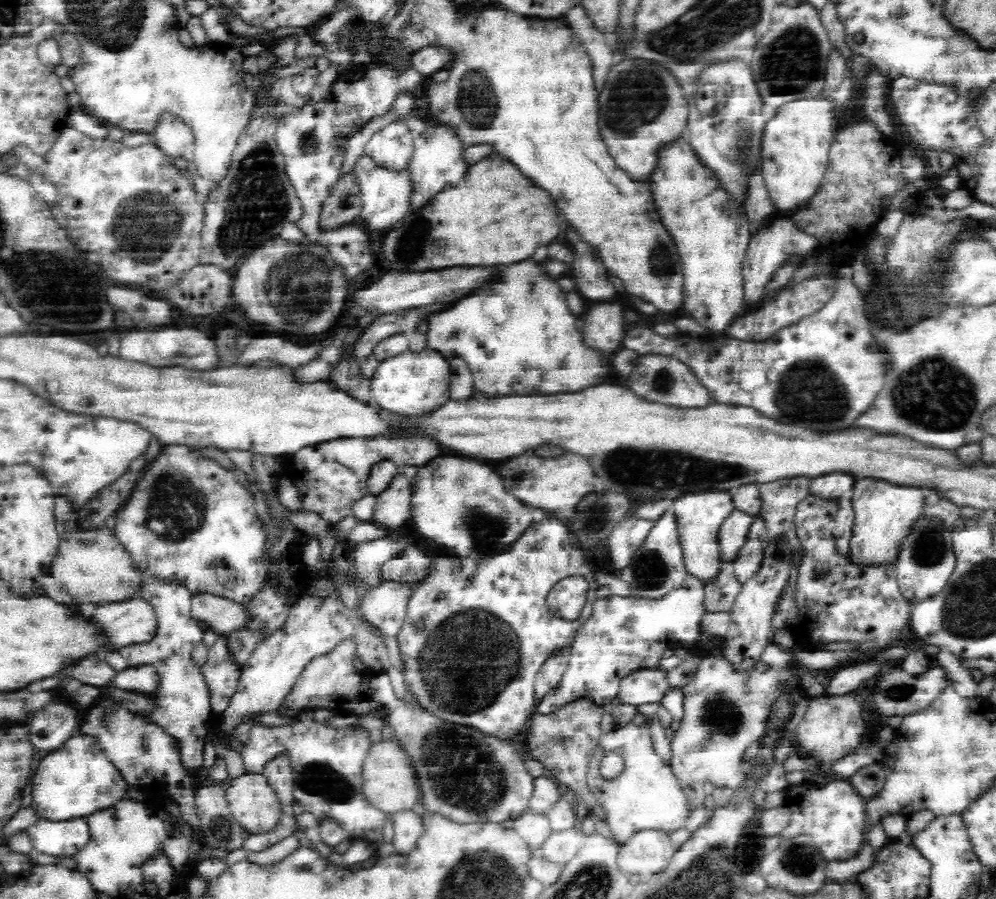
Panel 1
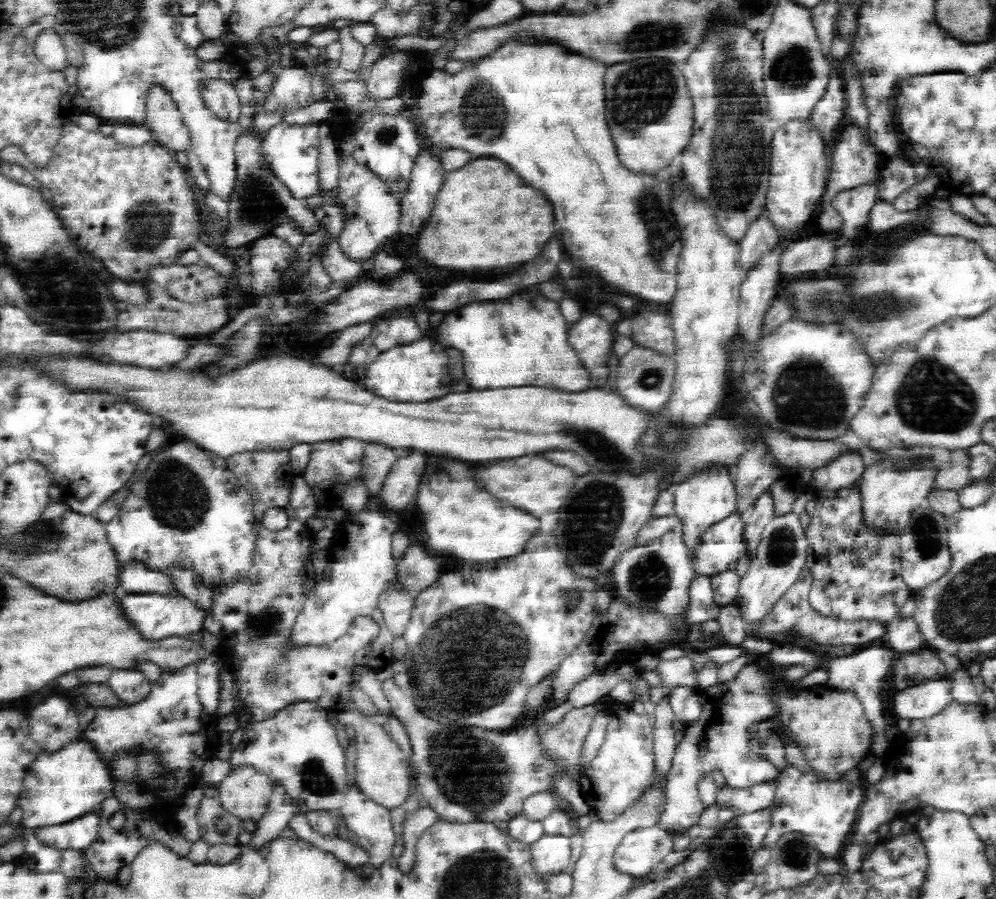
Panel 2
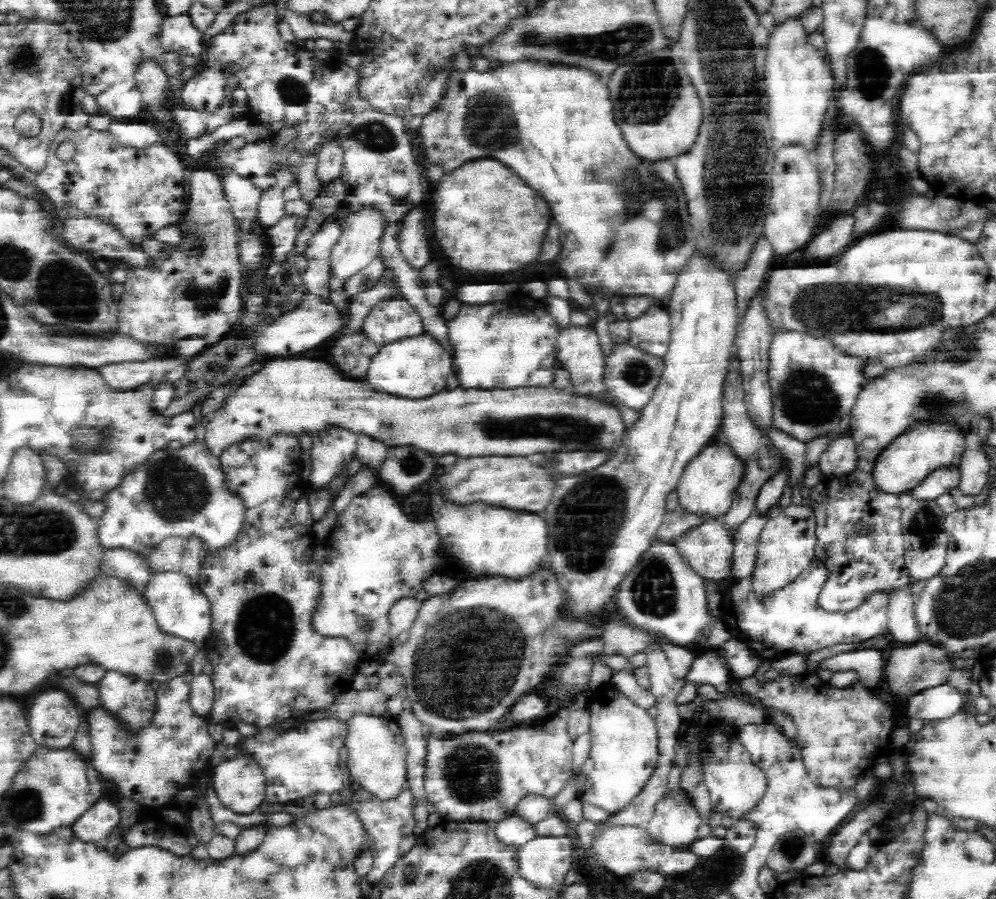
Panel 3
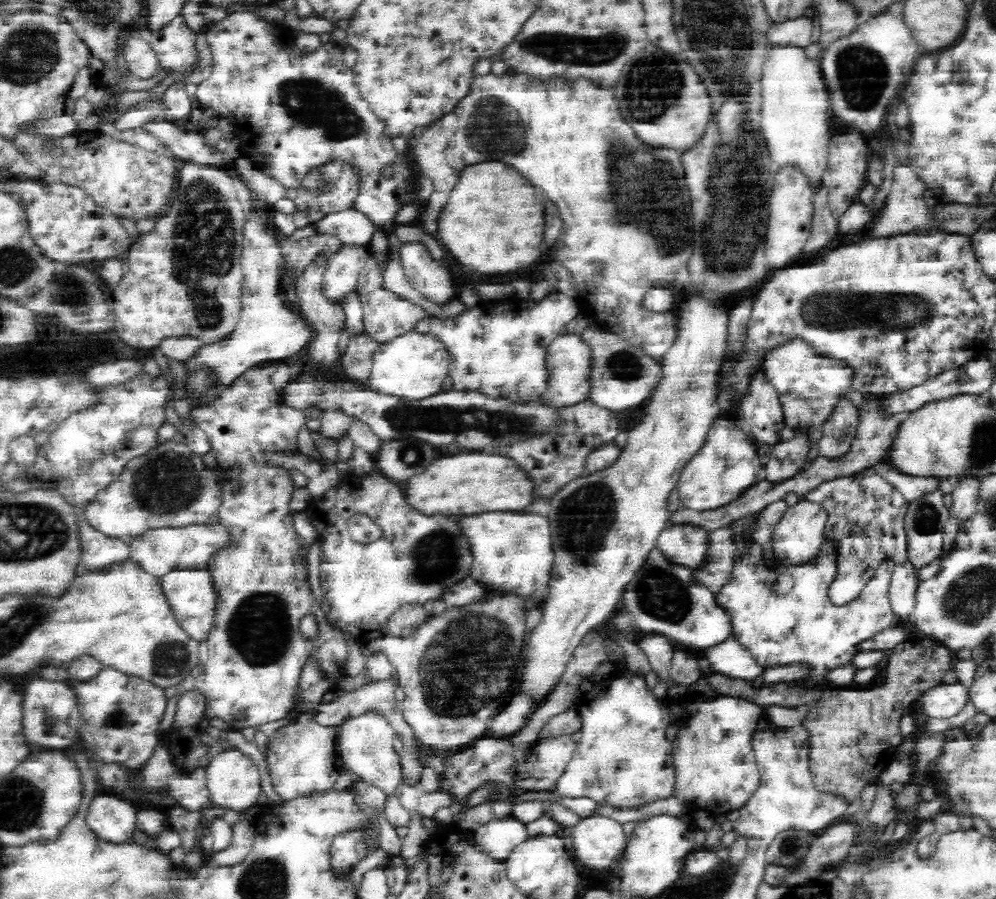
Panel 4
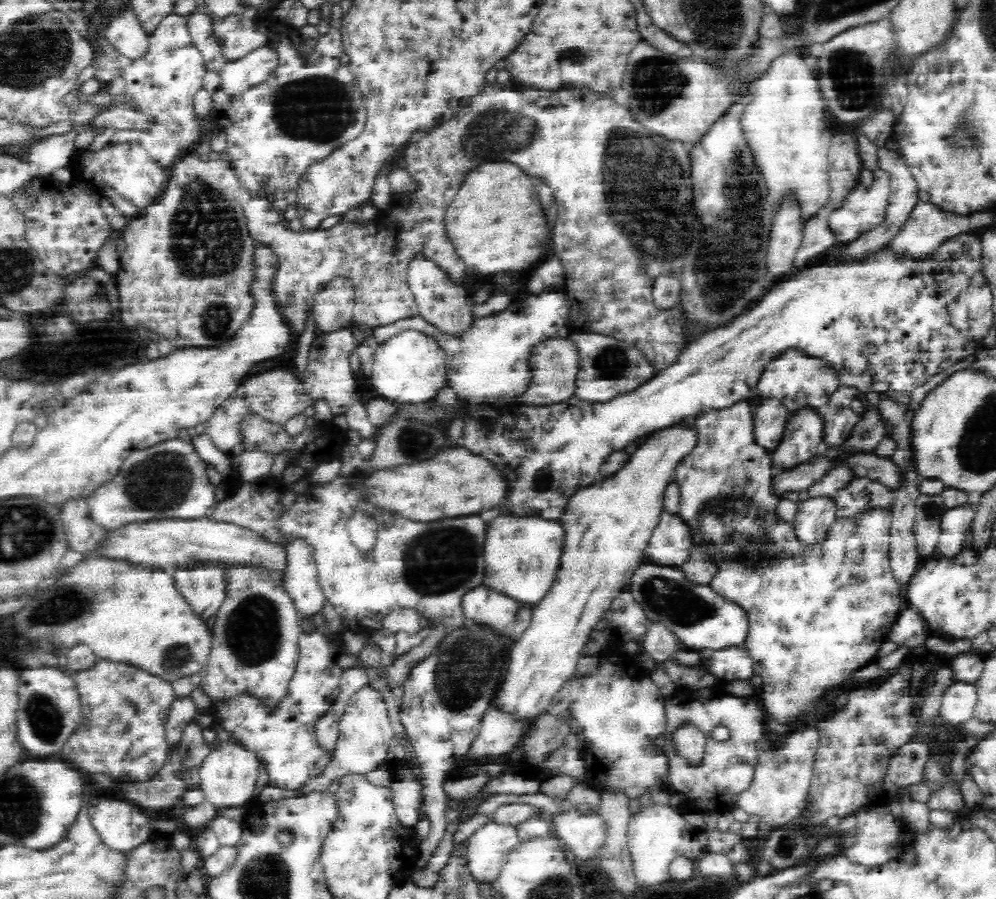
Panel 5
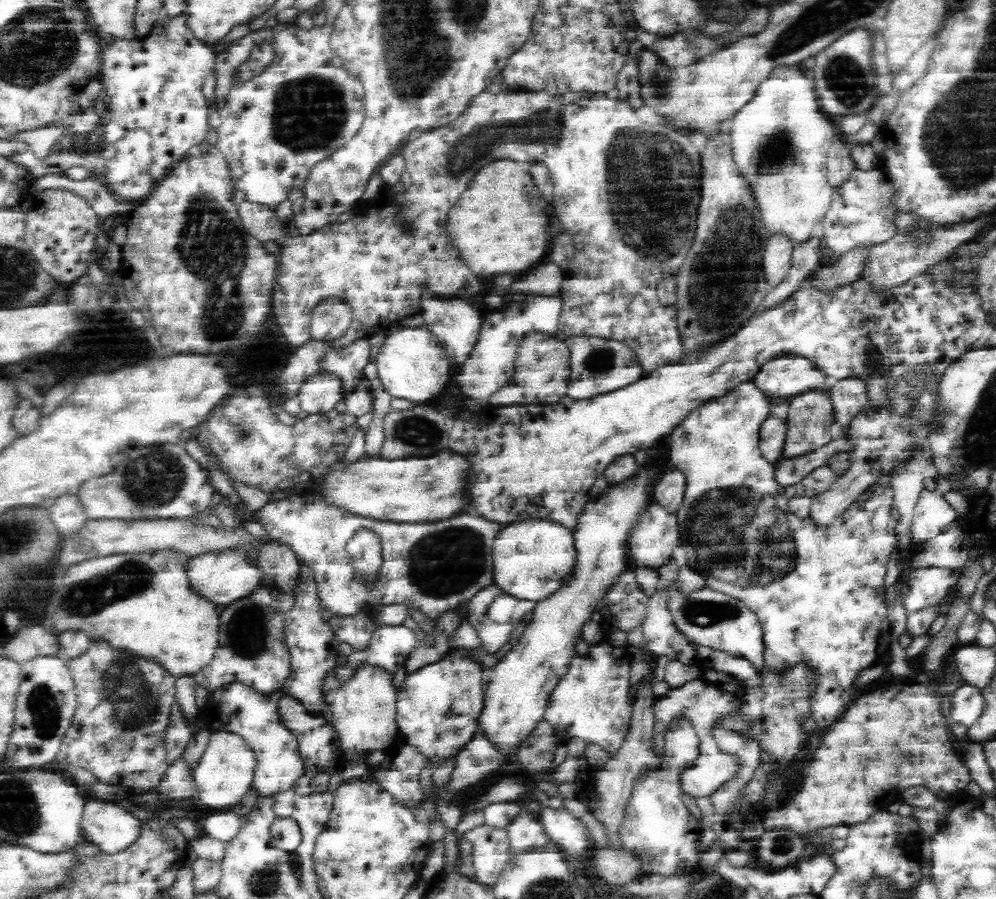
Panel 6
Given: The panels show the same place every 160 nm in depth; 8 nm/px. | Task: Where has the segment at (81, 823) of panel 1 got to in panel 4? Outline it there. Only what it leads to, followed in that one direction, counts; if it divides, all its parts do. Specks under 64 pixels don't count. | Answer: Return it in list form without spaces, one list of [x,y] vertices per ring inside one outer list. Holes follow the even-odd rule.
[[[109,792],[96,795],[88,808],[86,822],[100,839],[112,844],[134,844],[136,814],[140,807]]]

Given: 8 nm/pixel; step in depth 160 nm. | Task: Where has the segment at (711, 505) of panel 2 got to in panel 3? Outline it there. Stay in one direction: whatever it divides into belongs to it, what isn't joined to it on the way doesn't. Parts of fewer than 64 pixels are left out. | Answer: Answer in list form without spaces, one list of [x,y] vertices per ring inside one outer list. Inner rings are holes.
[[[712,441],[707,444],[685,466],[676,492],[679,496],[679,507],[699,516],[726,515],[735,500],[735,492],[746,476],[746,463],[734,453],[728,443],[718,444]]]

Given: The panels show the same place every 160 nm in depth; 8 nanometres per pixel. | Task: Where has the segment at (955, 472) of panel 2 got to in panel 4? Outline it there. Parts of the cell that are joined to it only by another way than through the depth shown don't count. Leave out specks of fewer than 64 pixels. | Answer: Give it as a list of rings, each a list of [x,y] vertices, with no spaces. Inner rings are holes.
[[[879,460],[874,466],[879,469],[880,476],[903,494],[907,504],[915,502],[920,496],[938,489],[938,478],[922,478],[904,474],[890,460]]]

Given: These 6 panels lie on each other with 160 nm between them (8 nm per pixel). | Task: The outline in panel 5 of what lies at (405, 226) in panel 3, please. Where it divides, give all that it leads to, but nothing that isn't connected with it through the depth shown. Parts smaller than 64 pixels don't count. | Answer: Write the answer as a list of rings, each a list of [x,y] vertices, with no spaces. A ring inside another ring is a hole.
[[[418,256],[408,266],[408,286],[413,292],[419,315],[426,319],[438,332],[448,337],[460,338],[472,328],[474,313],[468,304],[468,294],[464,288],[454,286],[446,275],[433,263]]]

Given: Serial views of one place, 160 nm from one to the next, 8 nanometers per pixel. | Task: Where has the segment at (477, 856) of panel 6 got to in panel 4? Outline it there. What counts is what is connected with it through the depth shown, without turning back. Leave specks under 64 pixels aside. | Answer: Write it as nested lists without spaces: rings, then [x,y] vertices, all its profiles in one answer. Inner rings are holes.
[[[511,817],[492,818],[472,833],[477,851],[484,858],[489,856],[494,862],[504,862],[514,847],[528,838],[525,824]]]

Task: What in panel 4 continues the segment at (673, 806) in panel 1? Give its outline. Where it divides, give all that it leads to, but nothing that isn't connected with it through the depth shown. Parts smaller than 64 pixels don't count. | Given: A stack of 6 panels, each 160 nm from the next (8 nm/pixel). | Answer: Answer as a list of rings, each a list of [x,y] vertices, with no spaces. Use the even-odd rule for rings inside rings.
[[[616,664],[605,679],[592,682],[591,689],[581,694],[576,709],[581,718],[582,737],[565,771],[556,780],[552,794],[558,798],[588,796],[598,803],[618,808],[639,807],[674,794],[675,768],[672,765],[671,742],[664,735],[672,723],[670,702],[664,697],[659,698],[655,689],[648,690],[644,676],[632,674],[625,665]]]

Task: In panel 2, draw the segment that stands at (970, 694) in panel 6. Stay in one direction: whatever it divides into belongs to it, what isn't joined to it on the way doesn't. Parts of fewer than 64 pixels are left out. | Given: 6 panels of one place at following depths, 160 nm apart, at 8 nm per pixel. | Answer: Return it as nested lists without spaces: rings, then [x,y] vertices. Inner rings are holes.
[[[938,678],[906,690],[894,691],[892,700],[896,716],[907,718],[909,721],[938,716],[950,702],[955,700],[950,690],[952,681],[949,678]]]

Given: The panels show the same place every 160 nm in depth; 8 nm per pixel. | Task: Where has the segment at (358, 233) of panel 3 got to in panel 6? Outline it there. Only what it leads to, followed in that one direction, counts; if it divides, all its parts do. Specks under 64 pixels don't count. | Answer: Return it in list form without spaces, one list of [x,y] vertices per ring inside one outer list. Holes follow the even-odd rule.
[[[326,298],[310,316],[309,337],[312,340],[329,341],[342,336],[351,325],[351,310],[346,304]]]

